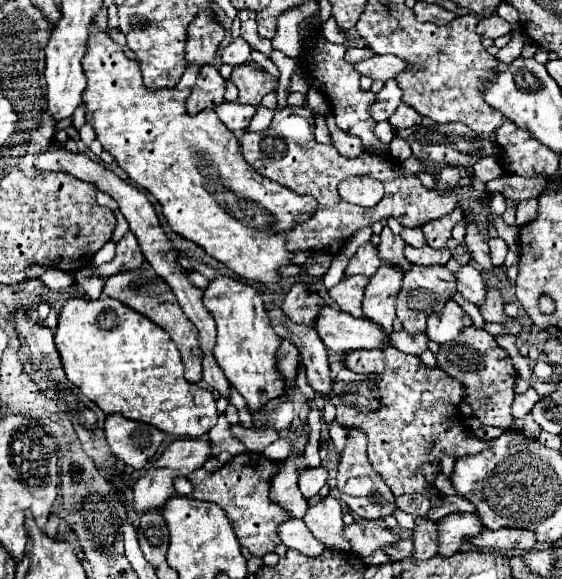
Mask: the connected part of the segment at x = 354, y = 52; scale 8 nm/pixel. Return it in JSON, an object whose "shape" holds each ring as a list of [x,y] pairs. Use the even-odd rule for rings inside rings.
{"shape":[[[350,47],[345,54],[345,60],[349,63],[356,64],[373,55],[374,53],[369,48]]]}

